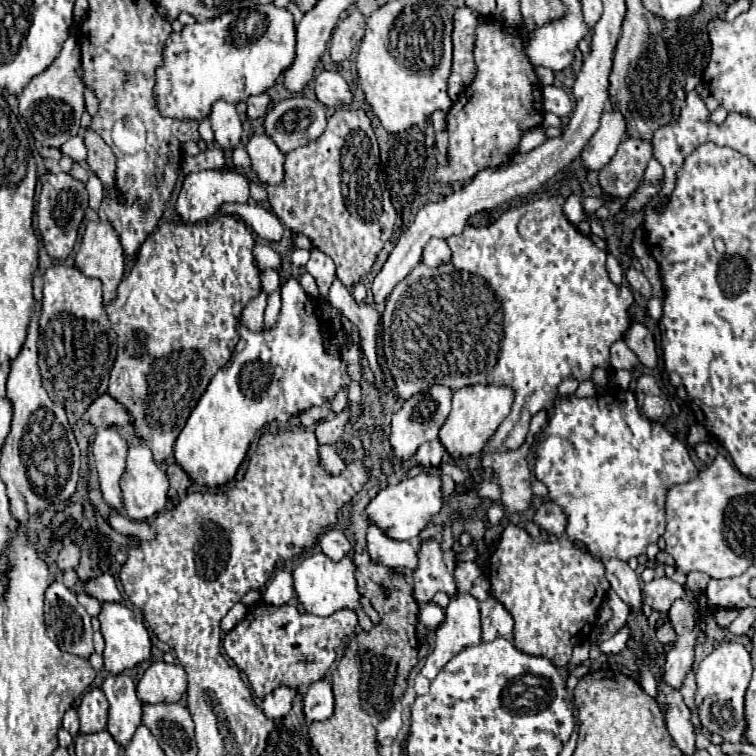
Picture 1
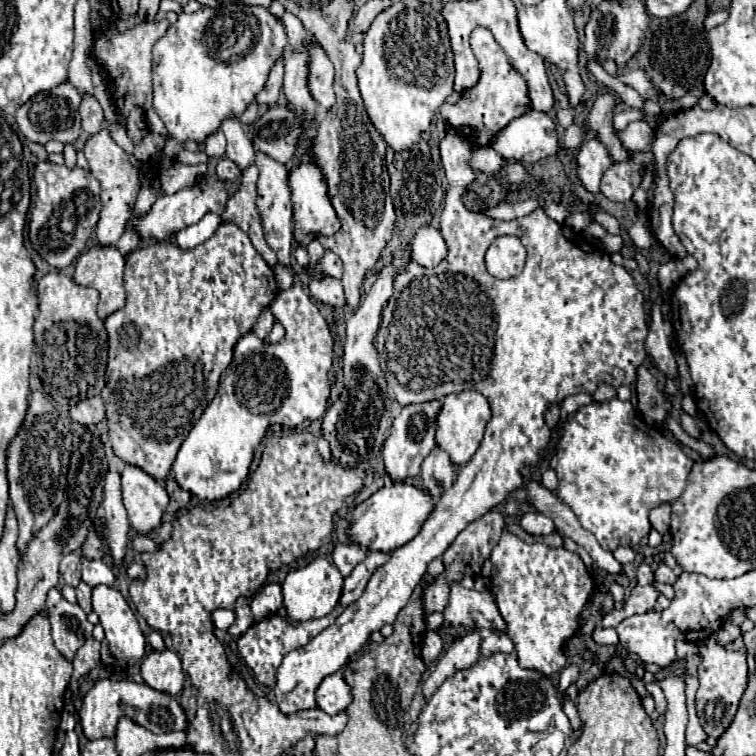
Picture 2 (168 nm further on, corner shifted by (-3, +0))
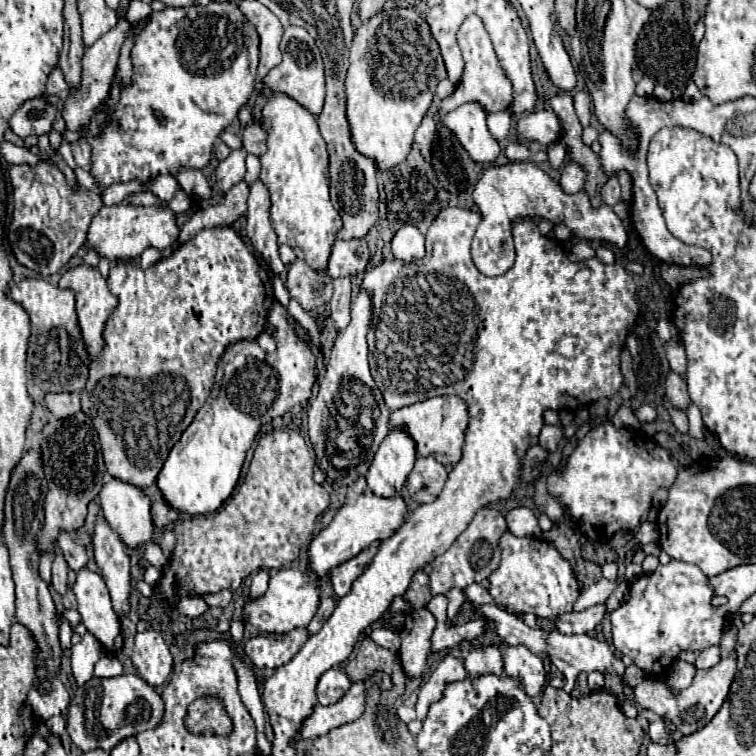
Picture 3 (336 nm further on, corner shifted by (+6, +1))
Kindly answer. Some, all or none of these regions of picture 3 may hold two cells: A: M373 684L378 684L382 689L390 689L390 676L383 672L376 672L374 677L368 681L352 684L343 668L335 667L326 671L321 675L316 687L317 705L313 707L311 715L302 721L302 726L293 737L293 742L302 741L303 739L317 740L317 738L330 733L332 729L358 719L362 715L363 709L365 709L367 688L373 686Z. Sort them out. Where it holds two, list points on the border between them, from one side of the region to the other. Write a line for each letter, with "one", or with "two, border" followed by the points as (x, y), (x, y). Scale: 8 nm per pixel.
A: two, border (352, 684), (332, 704), (317, 704)

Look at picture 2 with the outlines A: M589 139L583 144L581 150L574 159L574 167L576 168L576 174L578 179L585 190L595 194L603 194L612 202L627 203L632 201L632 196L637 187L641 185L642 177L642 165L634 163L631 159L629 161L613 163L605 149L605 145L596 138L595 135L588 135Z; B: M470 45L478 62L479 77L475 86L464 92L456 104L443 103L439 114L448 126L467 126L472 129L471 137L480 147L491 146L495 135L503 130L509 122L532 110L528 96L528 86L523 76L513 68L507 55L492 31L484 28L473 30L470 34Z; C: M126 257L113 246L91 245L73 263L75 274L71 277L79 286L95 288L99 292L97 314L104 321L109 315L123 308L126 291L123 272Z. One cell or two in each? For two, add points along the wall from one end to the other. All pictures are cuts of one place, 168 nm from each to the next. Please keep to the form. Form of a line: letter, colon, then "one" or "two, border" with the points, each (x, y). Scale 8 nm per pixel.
A: two, border (614, 163), (603, 173), (599, 183), (600, 191)
B: one
C: one

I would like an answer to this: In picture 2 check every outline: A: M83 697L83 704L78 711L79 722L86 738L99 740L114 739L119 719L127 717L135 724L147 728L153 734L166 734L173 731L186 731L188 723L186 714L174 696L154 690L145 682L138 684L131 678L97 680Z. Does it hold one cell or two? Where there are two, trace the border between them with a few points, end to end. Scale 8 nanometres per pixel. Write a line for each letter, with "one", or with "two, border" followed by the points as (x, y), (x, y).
A: one

